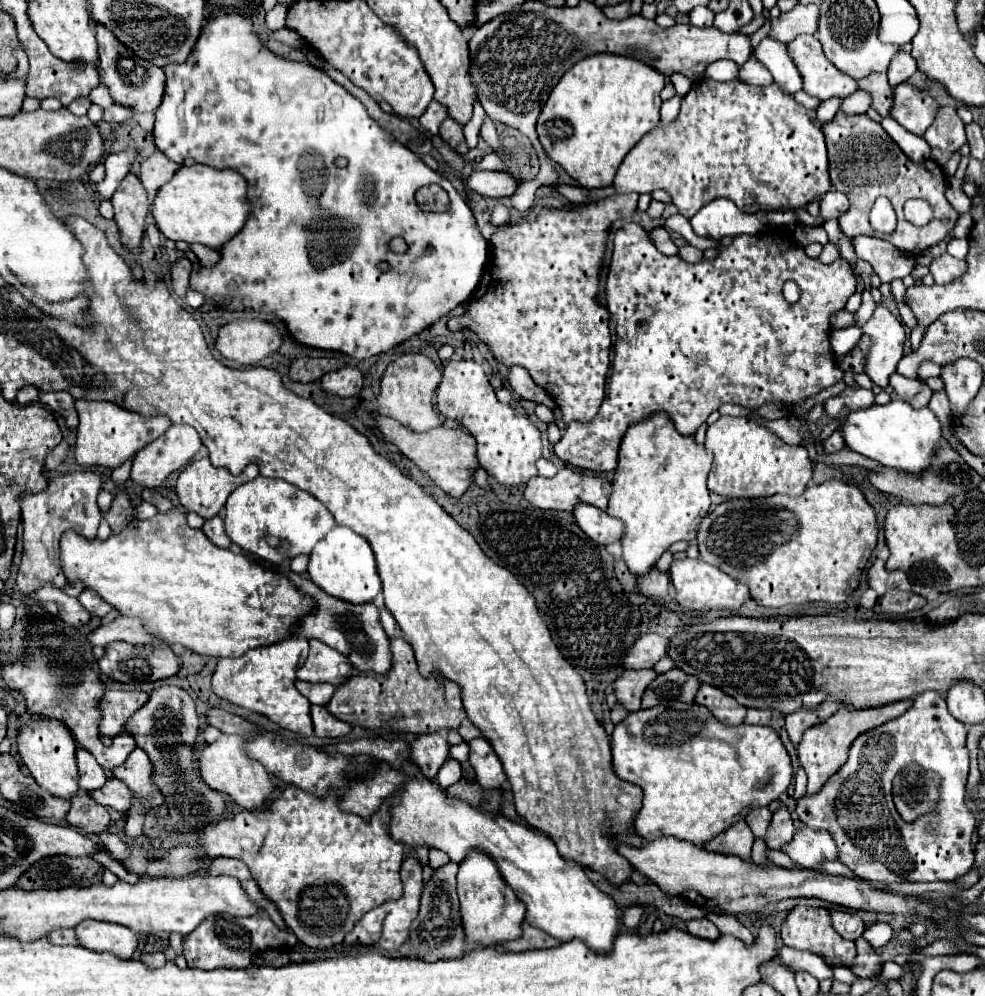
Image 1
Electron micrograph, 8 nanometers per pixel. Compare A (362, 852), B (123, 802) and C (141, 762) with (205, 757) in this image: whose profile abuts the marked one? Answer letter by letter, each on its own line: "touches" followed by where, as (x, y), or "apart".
A: touches (257, 809)
B: apart
C: apart

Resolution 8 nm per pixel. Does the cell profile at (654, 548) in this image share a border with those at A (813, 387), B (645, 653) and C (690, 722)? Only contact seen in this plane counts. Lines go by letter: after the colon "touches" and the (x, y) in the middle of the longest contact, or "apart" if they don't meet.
A: touches (644, 421)
B: apart
C: apart

